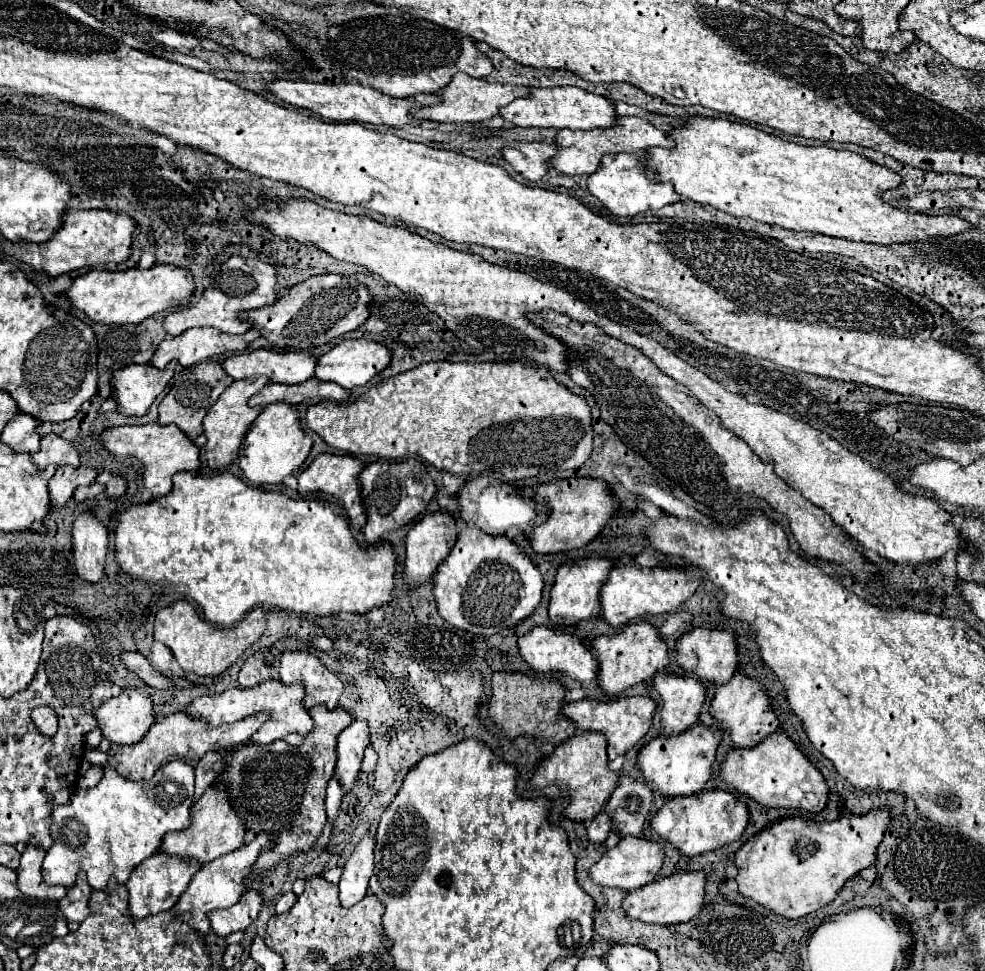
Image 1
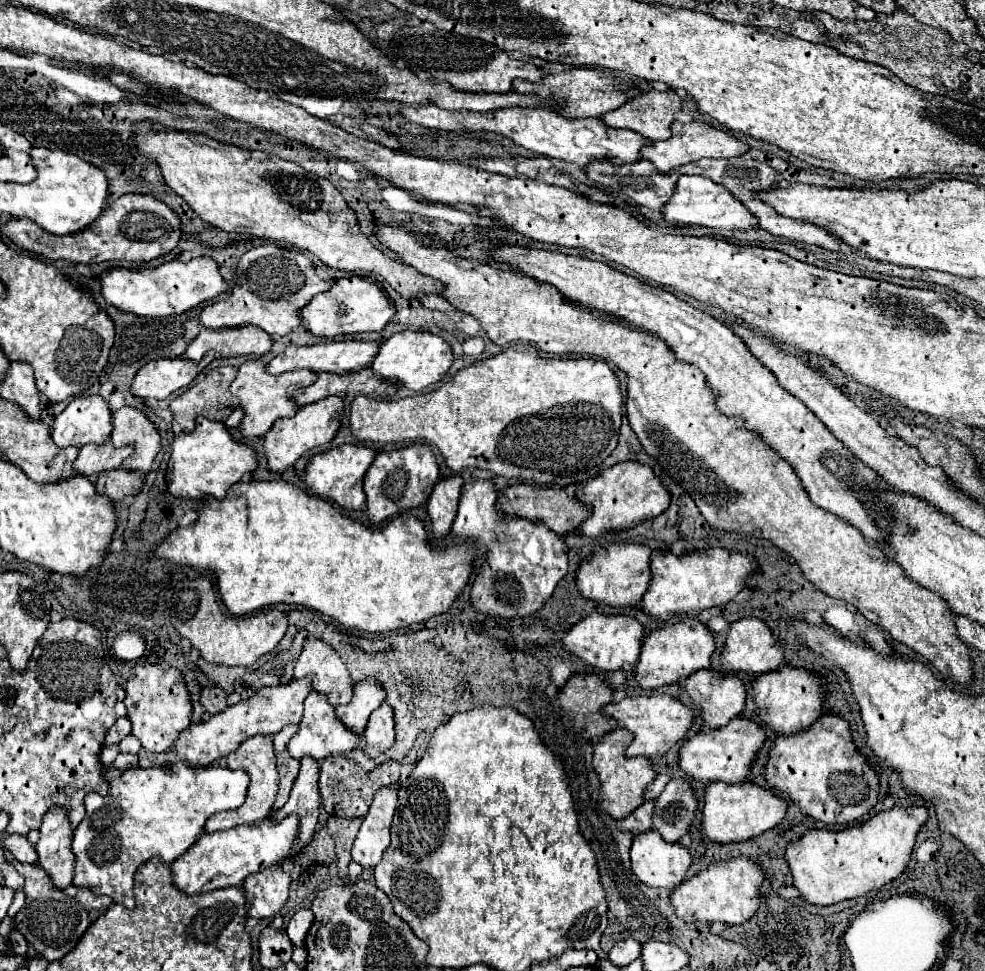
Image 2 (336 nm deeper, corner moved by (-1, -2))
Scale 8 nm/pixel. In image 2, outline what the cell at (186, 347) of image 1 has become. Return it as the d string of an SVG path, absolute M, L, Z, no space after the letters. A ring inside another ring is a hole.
M238 326L224 330L202 328L202 332L188 346L184 356L192 362L200 362L208 350L216 350L222 356L244 356L256 354L262 356L270 352L272 336L256 326Z

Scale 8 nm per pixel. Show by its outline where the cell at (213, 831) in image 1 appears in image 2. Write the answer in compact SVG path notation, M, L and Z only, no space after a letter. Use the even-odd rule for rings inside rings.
M256 734L256 738L246 738L228 756L228 768L246 770L250 774L250 786L248 786L246 802L240 808L236 808L236 810L214 814L206 822L206 832L226 830L226 828L234 828L234 826L240 826L240 824L252 824L256 820L264 820L264 818L270 816L270 810L272 810L272 804L274 804L274 798L276 798L276 790L278 790L278 770L276 770L276 762L274 762L272 738L270 736L262 736L262 734Z

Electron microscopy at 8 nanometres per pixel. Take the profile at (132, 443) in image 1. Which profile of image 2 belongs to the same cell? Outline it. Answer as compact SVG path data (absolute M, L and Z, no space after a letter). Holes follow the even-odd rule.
M208 418L196 420L196 430L192 434L178 434L172 444L170 468L168 468L168 490L178 498L224 498L228 488L244 478L244 474L258 468L256 450L234 440L224 422L212 422Z

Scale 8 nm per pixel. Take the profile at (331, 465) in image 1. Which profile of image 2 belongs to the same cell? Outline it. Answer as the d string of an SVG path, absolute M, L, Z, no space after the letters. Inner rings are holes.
M342 444L338 448L332 448L328 452L316 454L308 466L306 466L306 484L312 488L318 496L328 498L336 502L338 506L346 510L360 510L362 504L366 502L364 490L362 490L362 478L370 464L374 462L376 452L368 446L358 446L358 444Z

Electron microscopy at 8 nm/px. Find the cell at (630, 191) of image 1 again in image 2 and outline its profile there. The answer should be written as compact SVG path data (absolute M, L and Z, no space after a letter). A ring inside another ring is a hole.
M680 176L674 196L662 210L668 222L674 220L678 224L698 224L726 230L758 228L758 218L738 198L734 198L728 190L724 190L722 184L716 184L704 176Z

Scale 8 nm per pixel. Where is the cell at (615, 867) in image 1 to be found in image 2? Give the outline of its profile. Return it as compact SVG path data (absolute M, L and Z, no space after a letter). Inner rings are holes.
M656 830L634 836L630 856L640 882L654 888L680 886L692 864L692 856L684 846L666 842Z

